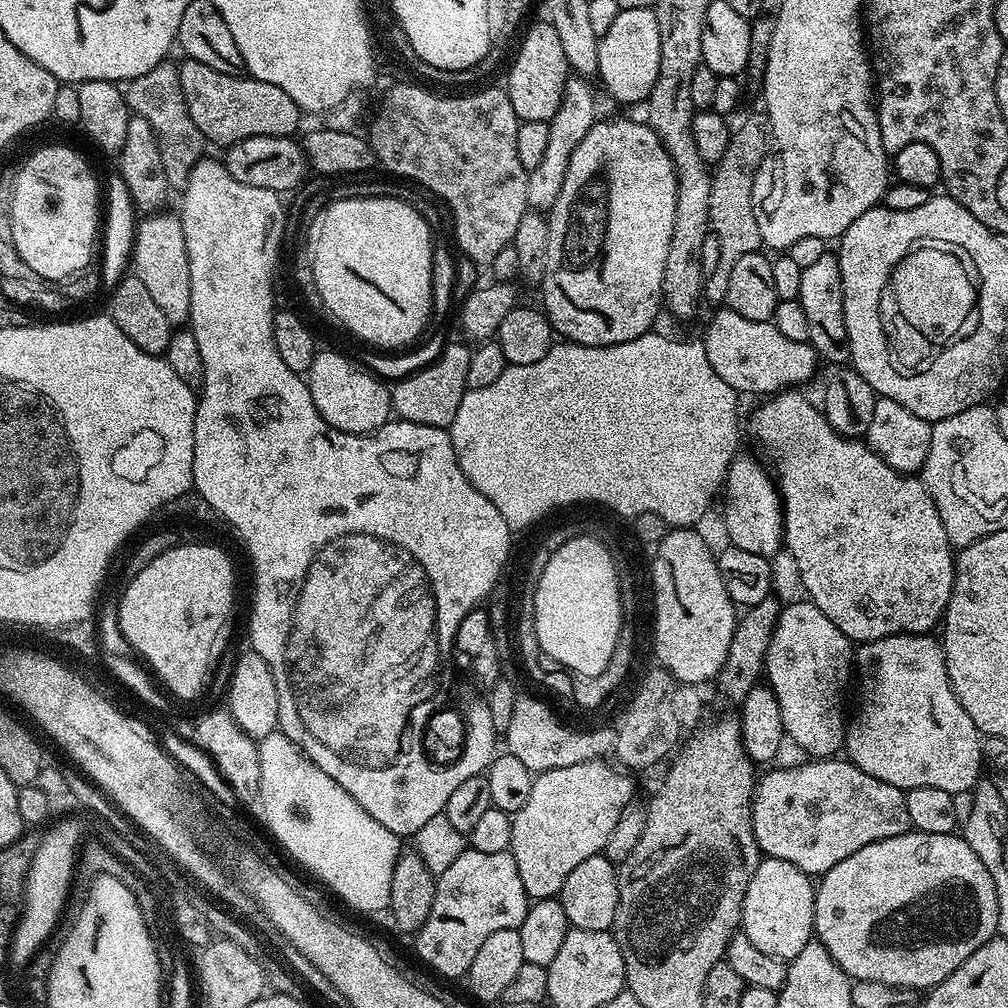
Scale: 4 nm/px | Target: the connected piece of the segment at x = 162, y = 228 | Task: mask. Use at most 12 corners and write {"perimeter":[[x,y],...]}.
{"perimeter":[[179,215],[135,225],[131,271],[174,326],[190,320]]}

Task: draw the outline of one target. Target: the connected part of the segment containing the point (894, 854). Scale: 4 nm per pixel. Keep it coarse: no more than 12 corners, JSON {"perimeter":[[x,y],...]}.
{"perimeter":[[909,830],[815,885],[853,981],[931,990],[998,932],[960,834]]}

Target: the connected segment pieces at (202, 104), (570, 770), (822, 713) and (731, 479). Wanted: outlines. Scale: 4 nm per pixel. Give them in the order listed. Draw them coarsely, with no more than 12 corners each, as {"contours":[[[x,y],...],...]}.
{"contours":[[[187,58],[182,98],[205,141],[292,136],[278,86]],[[604,758],[546,770],[512,816],[529,901],[601,855],[636,792]],[[785,603],[764,663],[784,735],[844,747],[854,644],[818,606]],[[740,454],[722,489],[731,547],[772,558],[784,505],[769,469]]]}

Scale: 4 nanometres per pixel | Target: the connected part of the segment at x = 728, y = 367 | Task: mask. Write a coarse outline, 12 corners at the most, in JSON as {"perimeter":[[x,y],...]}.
{"perimeter":[[720,306],[702,343],[738,394],[804,386],[812,345]]}

